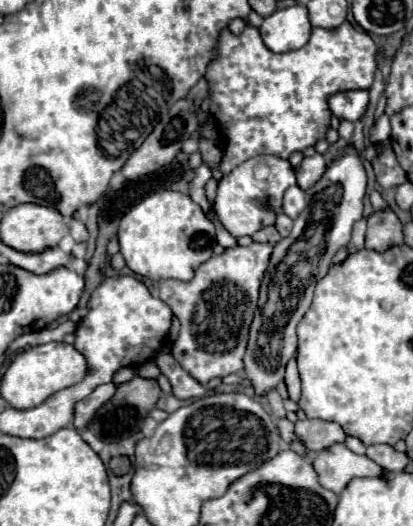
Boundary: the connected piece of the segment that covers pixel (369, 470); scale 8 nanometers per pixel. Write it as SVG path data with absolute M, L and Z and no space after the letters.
M340 443L336 447L330 447L328 451L316 453L316 459L312 465L318 473L320 485L334 493L342 493L344 487L356 477L386 475L386 469L382 469L378 463L368 459L366 455L352 453L346 445L340 445Z

